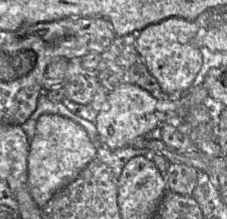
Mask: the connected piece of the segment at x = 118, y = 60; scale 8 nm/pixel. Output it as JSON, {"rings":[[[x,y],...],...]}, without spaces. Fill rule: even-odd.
{"rings":[[[136,34],[116,36],[111,45],[101,53],[96,69],[99,85],[108,92],[121,84],[130,83],[148,91],[158,100],[170,98],[151,75],[136,48]]]}

